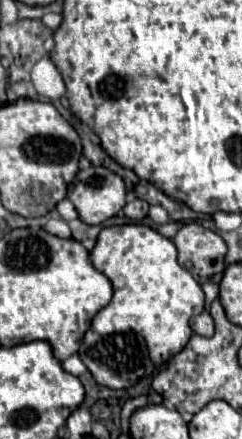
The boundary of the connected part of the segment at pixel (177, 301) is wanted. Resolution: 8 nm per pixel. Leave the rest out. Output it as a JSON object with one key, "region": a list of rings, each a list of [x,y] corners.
{"region":[[[123,224],[103,228],[95,248],[91,250],[93,266],[103,272],[113,284],[111,302],[97,312],[91,322],[91,328],[85,332],[85,338],[79,348],[83,364],[89,368],[93,378],[107,388],[129,388],[145,376],[153,376],[161,364],[171,356],[179,354],[189,338],[193,336],[189,320],[195,314],[201,314],[205,308],[205,294],[199,282],[179,266],[175,244],[143,224]]]}

